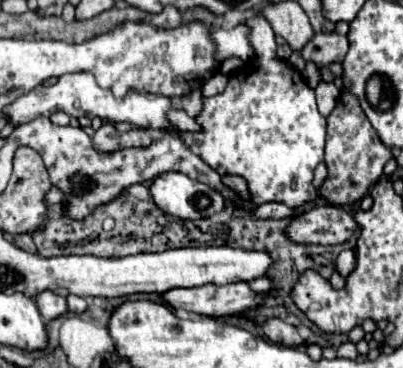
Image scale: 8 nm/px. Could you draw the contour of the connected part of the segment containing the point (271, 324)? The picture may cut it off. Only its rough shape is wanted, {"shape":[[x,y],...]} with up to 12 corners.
{"shape":[[265,320],[265,336],[283,346],[301,346],[305,340],[295,326],[279,320]]}

